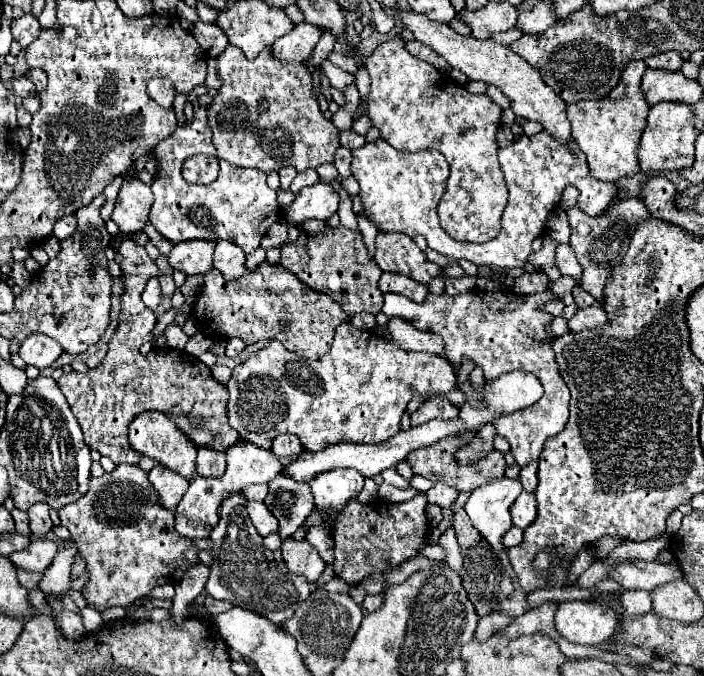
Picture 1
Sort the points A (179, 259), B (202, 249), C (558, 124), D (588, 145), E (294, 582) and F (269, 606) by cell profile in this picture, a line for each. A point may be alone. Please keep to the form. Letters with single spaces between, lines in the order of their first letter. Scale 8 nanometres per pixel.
A B
C
D
E F

